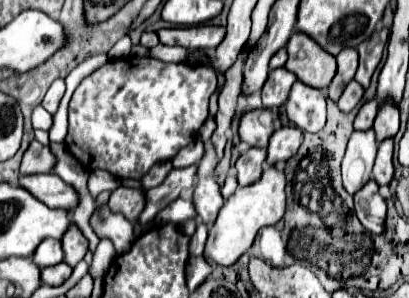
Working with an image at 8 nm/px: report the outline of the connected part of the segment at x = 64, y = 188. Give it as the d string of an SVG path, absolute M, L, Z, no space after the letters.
M55 173L21 177L19 185L53 209L75 211L75 207L79 205L79 193Z

